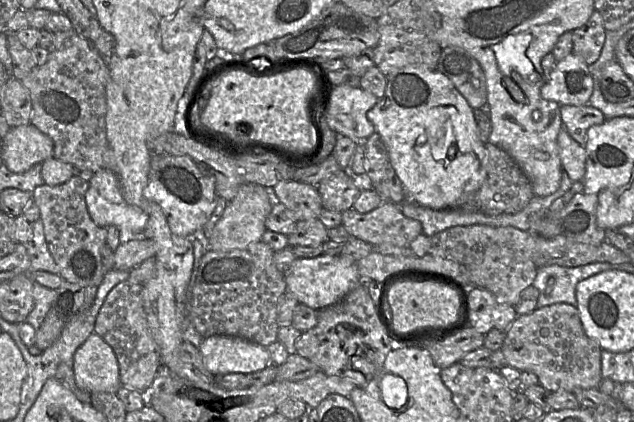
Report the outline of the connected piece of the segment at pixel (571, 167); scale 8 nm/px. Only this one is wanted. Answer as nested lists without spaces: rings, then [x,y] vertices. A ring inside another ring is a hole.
[[[562,127],[557,137],[562,169],[572,182],[583,182],[585,176],[586,151]]]

